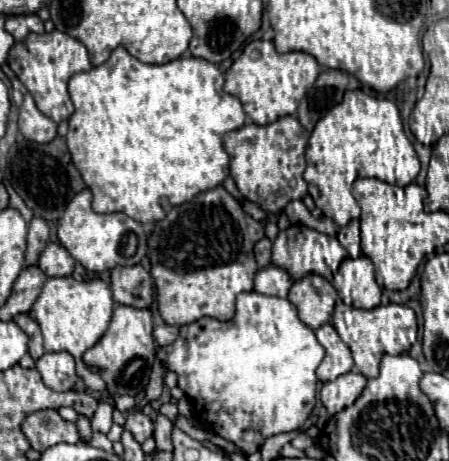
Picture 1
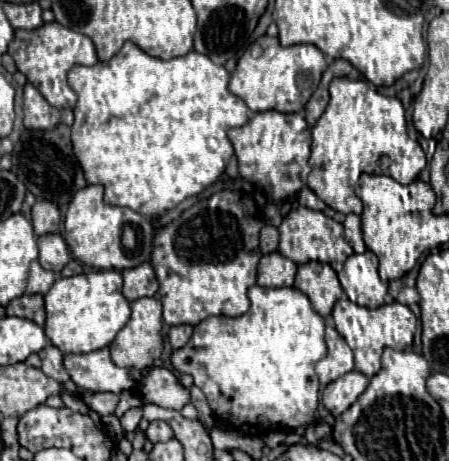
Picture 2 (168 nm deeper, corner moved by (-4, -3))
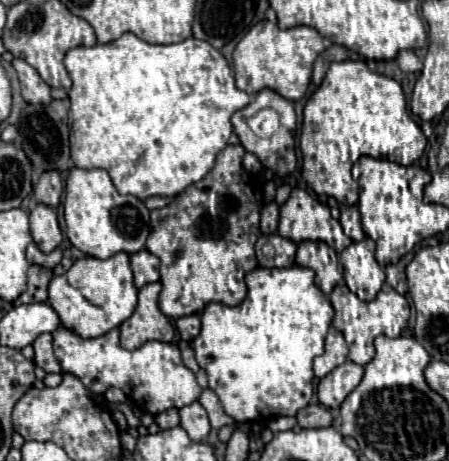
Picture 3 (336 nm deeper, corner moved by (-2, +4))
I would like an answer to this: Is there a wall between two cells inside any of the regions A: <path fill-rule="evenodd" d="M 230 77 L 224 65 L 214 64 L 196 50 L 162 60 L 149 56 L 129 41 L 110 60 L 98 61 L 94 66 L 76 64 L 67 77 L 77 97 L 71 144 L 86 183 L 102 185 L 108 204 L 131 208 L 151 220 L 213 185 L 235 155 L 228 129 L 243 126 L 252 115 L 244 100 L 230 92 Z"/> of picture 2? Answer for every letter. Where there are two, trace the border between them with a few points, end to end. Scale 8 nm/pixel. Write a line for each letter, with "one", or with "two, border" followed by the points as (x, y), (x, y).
A: one

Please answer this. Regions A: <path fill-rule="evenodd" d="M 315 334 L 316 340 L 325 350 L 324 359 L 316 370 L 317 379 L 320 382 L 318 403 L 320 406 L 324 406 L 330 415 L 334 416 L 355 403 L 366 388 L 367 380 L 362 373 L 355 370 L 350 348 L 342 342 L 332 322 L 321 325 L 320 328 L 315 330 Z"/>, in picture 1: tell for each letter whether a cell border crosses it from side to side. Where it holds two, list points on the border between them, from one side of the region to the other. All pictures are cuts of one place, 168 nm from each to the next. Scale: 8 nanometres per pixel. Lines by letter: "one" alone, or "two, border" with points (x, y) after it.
A: two, border (354, 370), (349, 370), (332, 380), (327, 380), (320, 384)

